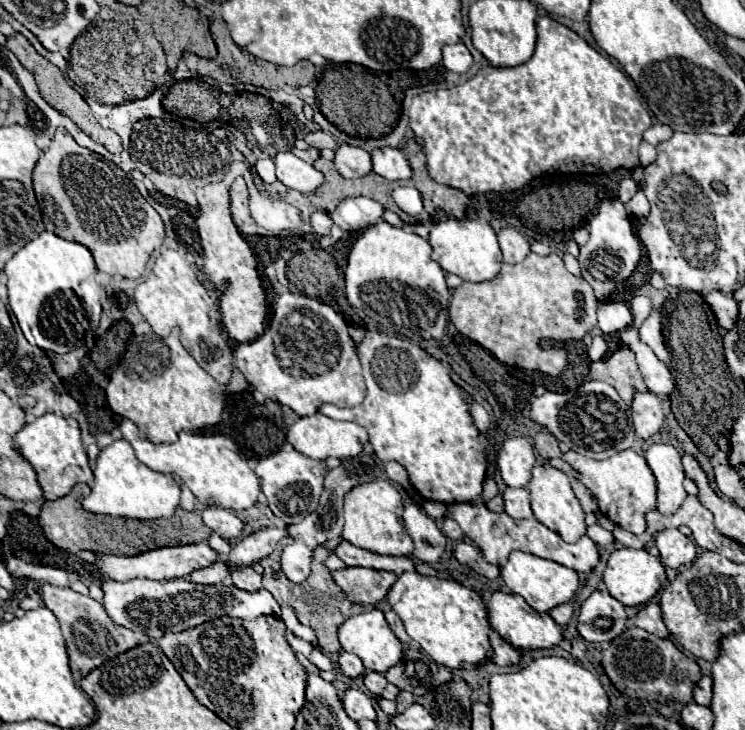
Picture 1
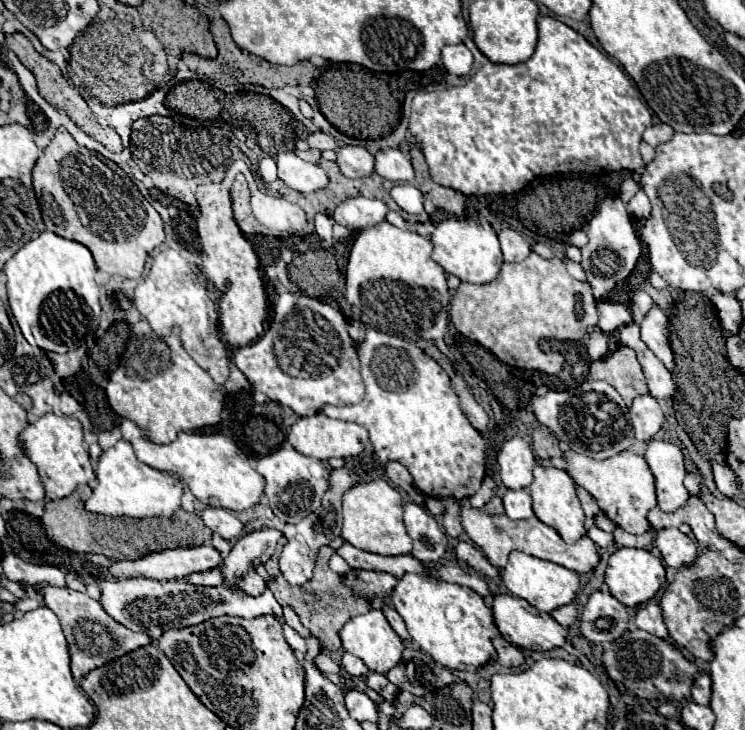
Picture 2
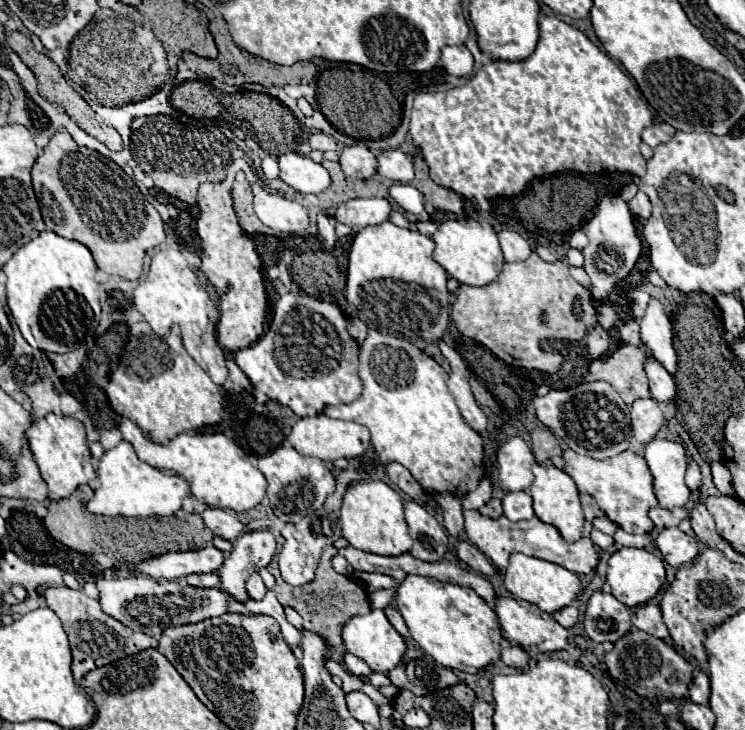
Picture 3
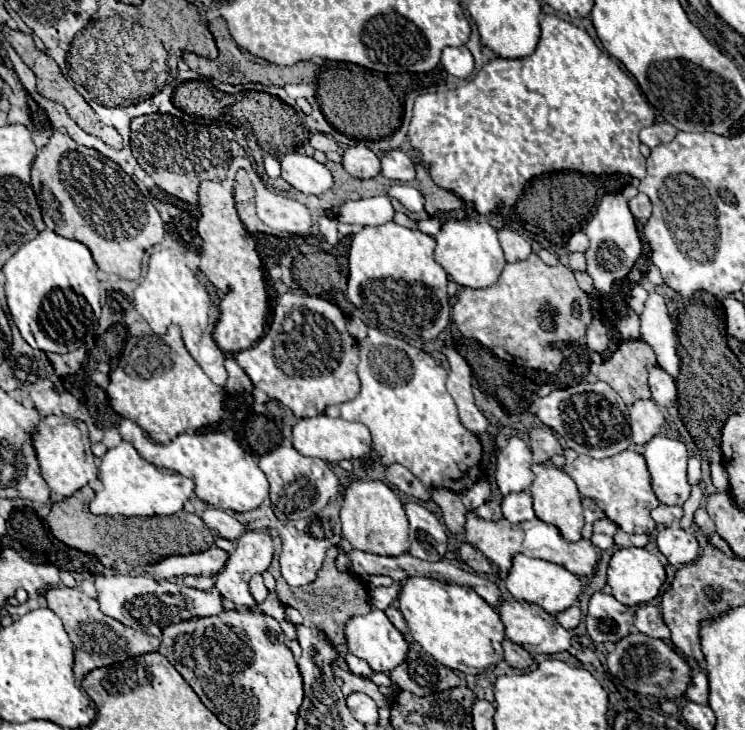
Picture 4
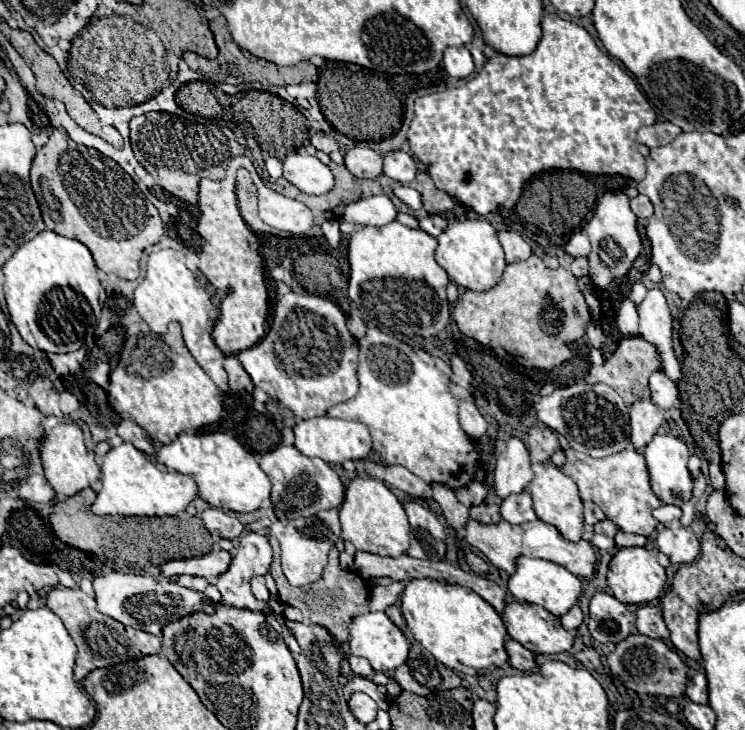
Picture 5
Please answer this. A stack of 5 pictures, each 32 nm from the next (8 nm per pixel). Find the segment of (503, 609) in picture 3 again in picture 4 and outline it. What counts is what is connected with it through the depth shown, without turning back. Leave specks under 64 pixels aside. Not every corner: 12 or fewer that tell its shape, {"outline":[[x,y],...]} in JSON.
{"outline":[[502,600],[504,634],[532,656],[570,648],[572,634],[536,604]]}

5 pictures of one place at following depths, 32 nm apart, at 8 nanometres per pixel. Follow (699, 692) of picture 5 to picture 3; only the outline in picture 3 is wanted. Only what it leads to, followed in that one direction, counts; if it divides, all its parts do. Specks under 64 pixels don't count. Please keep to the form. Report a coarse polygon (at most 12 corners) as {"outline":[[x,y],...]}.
{"outline":[[696,672],[690,686],[690,700],[708,704],[710,680],[704,672]]}

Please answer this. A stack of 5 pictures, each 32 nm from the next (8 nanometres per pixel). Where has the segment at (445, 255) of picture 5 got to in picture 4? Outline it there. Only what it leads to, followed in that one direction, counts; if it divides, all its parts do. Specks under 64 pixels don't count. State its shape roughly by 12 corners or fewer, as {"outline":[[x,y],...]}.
{"outline":[[448,220],[434,260],[460,286],[488,288],[506,264],[486,220]]}

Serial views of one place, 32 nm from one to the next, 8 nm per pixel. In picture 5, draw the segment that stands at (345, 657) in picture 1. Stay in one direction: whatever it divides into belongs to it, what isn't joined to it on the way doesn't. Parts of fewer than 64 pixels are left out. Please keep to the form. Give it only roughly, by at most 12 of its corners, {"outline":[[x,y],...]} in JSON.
{"outline":[[348,656],[350,670],[358,676],[372,678],[374,670],[368,660]]}

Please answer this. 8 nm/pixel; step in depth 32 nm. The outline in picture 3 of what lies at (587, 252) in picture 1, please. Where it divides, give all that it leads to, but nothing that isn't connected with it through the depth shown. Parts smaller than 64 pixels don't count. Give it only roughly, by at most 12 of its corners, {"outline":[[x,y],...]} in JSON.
{"outline":[[620,196],[584,226],[594,300],[626,278],[642,252]]}

